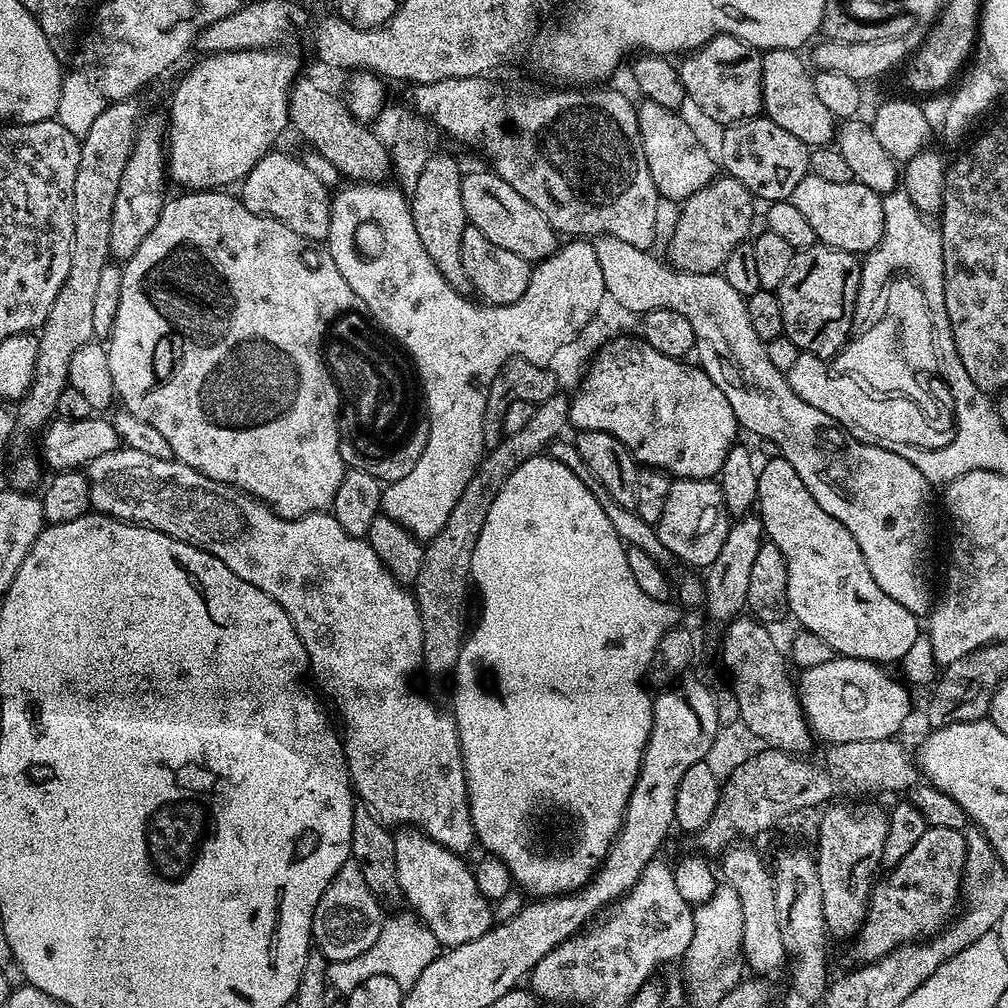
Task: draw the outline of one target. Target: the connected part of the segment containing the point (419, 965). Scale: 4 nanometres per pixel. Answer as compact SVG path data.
M400 910L385 919L378 939L374 941L374 946L370 946L370 950L366 950L366 954L358 954L358 958L350 958L346 962L329 963L328 982L333 993L347 994L362 986L366 978L385 976L394 978L400 988L407 990L414 986L414 982L418 982L422 970L426 970L426 966L430 966L430 962L434 962L441 951L438 938L434 938L424 921L411 911Z

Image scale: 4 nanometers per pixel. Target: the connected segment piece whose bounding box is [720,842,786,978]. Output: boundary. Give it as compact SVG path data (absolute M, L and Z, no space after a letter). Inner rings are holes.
M737 843L723 853L720 874L725 883L738 890L738 898L742 902L742 942L740 943L740 951L743 959L746 961L747 967L749 964L756 971L753 973L757 977L768 978L771 977L771 972L778 971L783 964L785 967L786 953L782 942L782 930L778 930L778 909L774 906L775 897L771 869L766 868L766 864L757 850L746 844L749 843Z

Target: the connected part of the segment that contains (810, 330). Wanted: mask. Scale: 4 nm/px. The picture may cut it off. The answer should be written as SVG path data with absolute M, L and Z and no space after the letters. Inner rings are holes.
M817 246L797 251L794 262L790 262L790 271L778 289L778 295L782 302L784 335L788 336L790 342L794 342L794 346L798 346L801 352L831 358L847 344L853 331L852 317L856 315L856 302L860 294L861 267L861 261L853 253L837 248Z

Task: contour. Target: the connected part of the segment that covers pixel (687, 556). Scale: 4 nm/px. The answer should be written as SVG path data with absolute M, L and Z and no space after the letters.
M673 479L670 494L666 494L666 502L662 505L662 516L654 527L662 546L666 546L677 561L707 570L722 551L722 542L726 542L730 527L730 513L722 498L719 479Z

